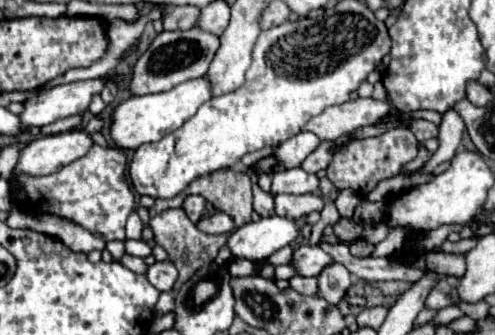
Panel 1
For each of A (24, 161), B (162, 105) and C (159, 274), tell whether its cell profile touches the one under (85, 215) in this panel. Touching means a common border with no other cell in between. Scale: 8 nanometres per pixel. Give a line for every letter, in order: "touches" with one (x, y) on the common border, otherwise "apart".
A: touches (58, 169)
B: touches (121, 149)
C: apart

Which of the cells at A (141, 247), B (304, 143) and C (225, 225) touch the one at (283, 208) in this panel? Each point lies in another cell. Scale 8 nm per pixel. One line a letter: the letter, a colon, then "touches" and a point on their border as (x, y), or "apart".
A: apart
B: apart
C: apart

